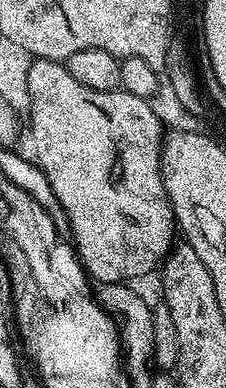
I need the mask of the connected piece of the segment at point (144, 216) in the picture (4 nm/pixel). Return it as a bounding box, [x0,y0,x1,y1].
[27,59,177,284]

